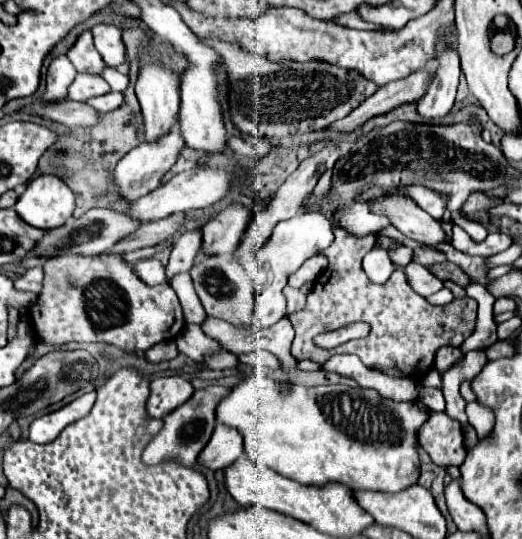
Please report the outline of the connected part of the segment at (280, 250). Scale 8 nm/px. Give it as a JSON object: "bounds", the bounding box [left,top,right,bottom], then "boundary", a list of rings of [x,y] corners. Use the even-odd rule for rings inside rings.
{"bounds":[251,213,333,327],"boundary":[[[301,213],[289,221],[277,223],[271,239],[259,253],[257,271],[251,275],[257,285],[257,297],[259,297],[259,307],[257,307],[257,313],[253,319],[255,327],[271,327],[273,323],[281,321],[287,315],[285,295],[283,295],[283,287],[287,285],[285,277],[289,273],[295,273],[305,259],[313,257],[315,253],[327,249],[333,243],[331,223],[333,221],[321,213]]]}

